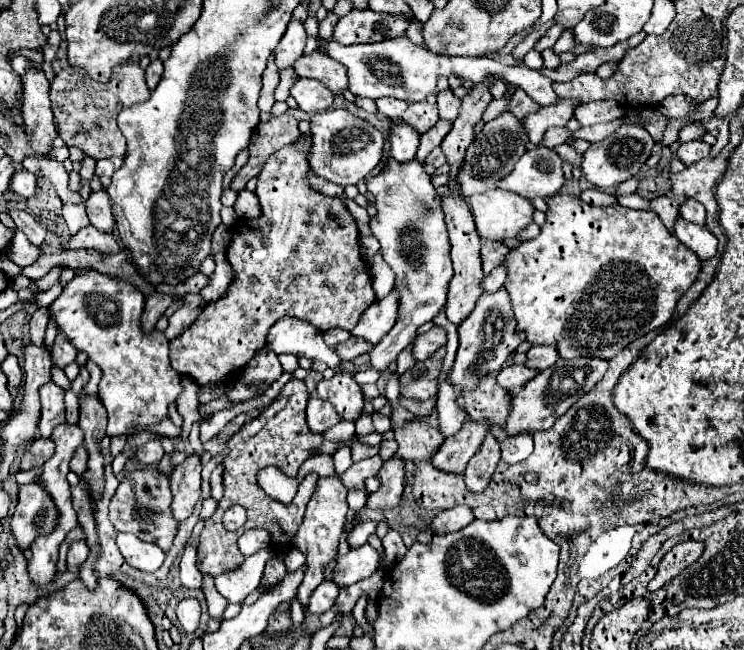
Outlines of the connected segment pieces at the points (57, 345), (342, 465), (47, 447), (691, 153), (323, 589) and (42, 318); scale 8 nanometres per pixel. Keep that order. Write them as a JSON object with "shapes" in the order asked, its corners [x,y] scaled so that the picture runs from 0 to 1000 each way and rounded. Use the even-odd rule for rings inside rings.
{"shapes":[[[[78,509],[75,522],[73,522],[73,531],[70,531],[70,555],[73,555],[73,562],[89,565],[91,558],[99,558],[102,543],[105,543],[102,534],[89,522],[89,515],[83,515]]],[[[460,688],[460,691],[454,691],[449,700],[446,700],[446,706],[449,706],[449,722],[460,731],[470,715],[473,715],[473,706],[470,706],[470,691],[468,688]]],[[[51,672],[51,675],[46,675],[46,682],[40,682],[40,688],[32,694],[32,700],[30,700],[30,706],[27,706],[27,722],[38,725],[38,722],[46,722],[46,718],[54,718],[54,715],[62,712],[70,700],[73,700],[73,678],[70,678],[70,675]]],[[[935,214],[935,217],[925,217],[925,220],[917,220],[909,232],[909,242],[922,251],[922,254],[930,254],[946,242],[952,242],[954,235],[954,223],[946,220],[944,214]]],[[[433,894],[430,903],[417,915],[411,940],[430,946],[452,928],[452,918],[454,918],[454,900],[449,900],[449,894]]],[[[52,474],[43,483],[39,497],[40,522],[48,532],[59,535],[69,545],[69,538],[59,529],[60,511],[66,495],[66,480],[63,474]]]]}

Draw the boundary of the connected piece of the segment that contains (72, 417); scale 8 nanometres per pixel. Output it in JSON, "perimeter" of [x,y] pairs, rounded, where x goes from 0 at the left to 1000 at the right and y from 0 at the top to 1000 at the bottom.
{"perimeter":[[[91,598],[89,602],[89,648],[91,651],[102,651],[105,648],[105,608],[102,602]]]}

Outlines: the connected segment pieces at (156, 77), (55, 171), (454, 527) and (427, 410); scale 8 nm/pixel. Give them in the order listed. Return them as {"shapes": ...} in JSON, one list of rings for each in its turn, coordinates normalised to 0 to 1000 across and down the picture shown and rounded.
{"shapes":[[[[207,91],[202,100],[199,100],[199,106],[196,106],[196,125],[199,125],[199,134],[202,137],[207,137],[210,131],[212,131],[212,125],[218,122],[218,94],[215,91]]],[[[35,242],[35,245],[30,245],[30,257],[38,260],[38,263],[43,263],[43,266],[48,266],[48,269],[62,272],[62,275],[73,285],[75,297],[81,300],[81,306],[83,306],[86,312],[108,312],[108,309],[110,309],[108,300],[102,300],[102,297],[97,297],[97,294],[91,291],[91,266],[89,266],[89,260],[83,257],[83,251],[75,248],[73,242],[67,242],[67,245]]],[[[616,777],[599,786],[591,786],[586,792],[586,798],[581,802],[581,817],[583,820],[602,820],[602,817],[616,817],[621,811],[626,811],[629,805],[634,805],[640,795],[634,789],[632,780],[626,777]]],[[[540,608],[535,611],[535,620],[543,626],[543,629],[548,629],[551,635],[556,635],[559,642],[575,642],[578,635],[581,635],[581,629],[583,629],[583,620],[586,617],[556,617],[556,614],[540,614]]]]}

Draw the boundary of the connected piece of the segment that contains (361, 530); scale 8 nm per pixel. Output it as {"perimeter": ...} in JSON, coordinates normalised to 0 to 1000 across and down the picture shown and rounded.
{"perimeter":[[[492,802],[492,805],[487,805],[487,808],[481,808],[473,820],[476,823],[470,823],[470,842],[484,842],[484,838],[489,838],[492,832],[495,832],[495,826],[500,823],[500,820],[505,820],[505,802]]]}

